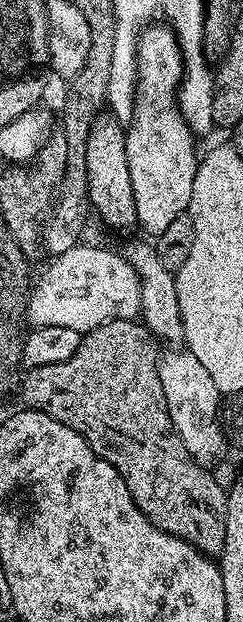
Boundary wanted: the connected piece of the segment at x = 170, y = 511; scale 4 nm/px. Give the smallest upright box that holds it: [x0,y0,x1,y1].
[21,320,227,559]

